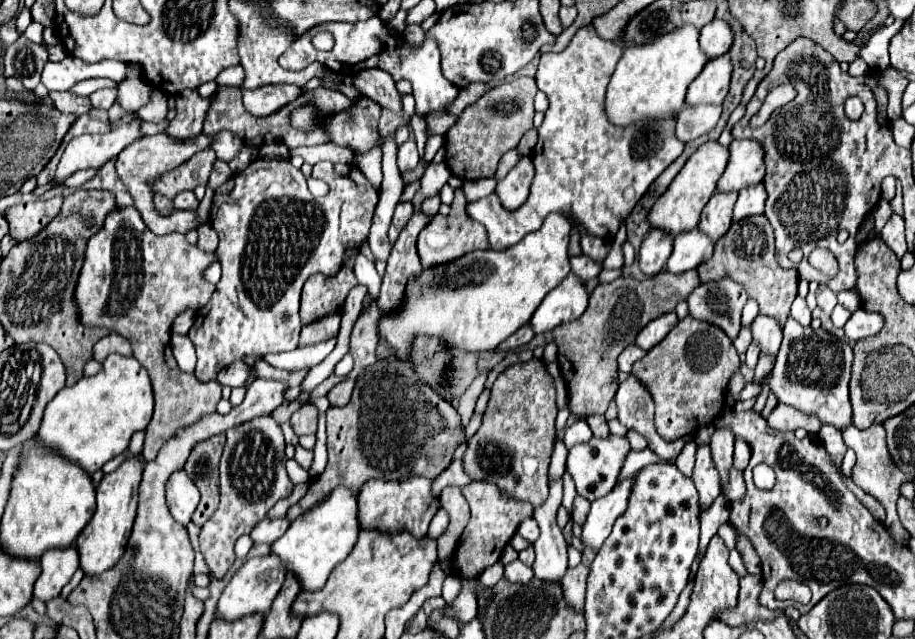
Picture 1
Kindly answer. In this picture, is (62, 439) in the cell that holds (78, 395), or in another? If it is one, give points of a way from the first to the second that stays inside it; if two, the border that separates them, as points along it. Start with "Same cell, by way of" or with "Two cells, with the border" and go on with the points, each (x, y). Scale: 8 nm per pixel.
Same cell, by way of (71, 417)

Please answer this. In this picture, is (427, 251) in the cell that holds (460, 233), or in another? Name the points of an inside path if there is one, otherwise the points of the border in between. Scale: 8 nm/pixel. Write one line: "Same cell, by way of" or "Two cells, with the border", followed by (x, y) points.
Same cell, by way of (447, 250)

